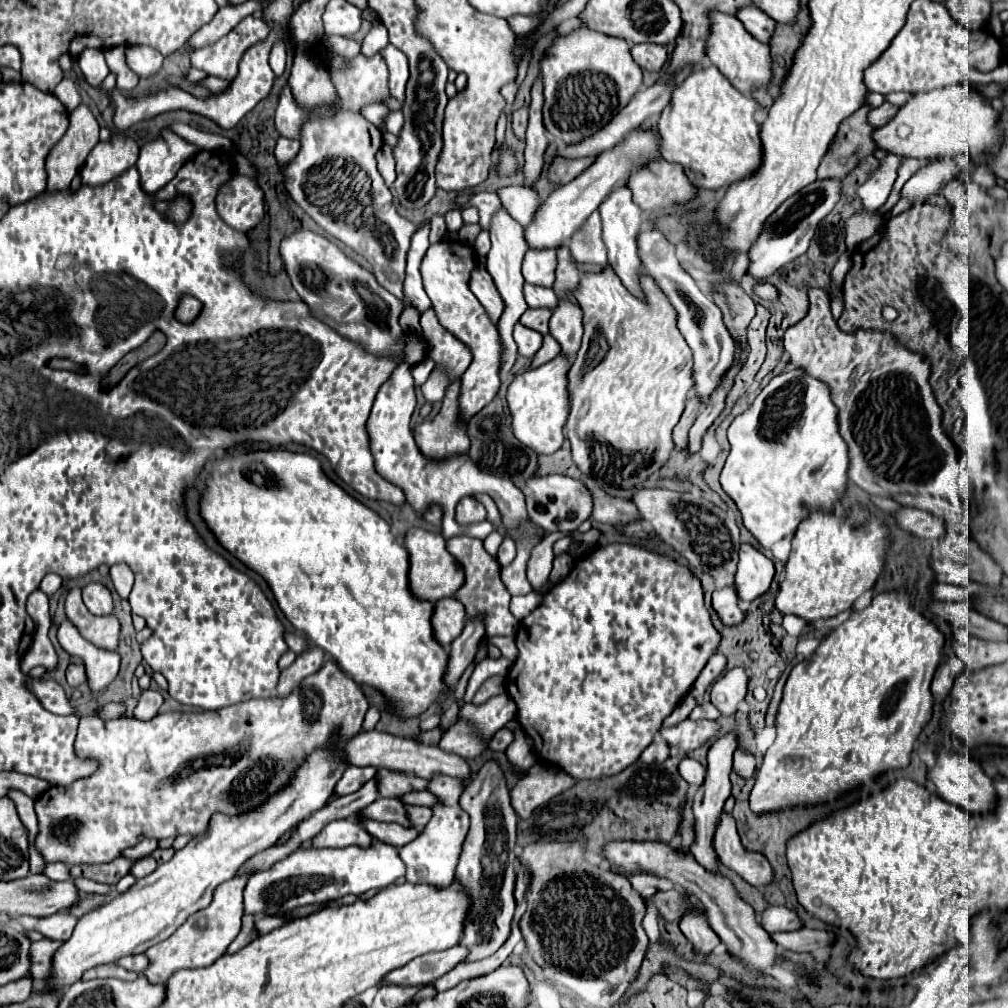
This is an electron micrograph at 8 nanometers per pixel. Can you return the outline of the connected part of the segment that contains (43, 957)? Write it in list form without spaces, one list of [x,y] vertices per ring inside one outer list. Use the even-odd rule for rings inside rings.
[[[41,939],[31,945],[29,977],[33,979],[35,987],[39,987],[43,981],[47,981],[49,971],[51,971],[51,957],[53,957],[55,949],[59,949],[59,945],[61,945],[59,941],[49,941],[49,939]]]

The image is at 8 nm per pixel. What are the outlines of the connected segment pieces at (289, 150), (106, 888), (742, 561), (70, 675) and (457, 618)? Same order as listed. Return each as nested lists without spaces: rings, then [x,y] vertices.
[[[279,137],[277,145],[275,145],[275,157],[281,165],[285,165],[285,161],[295,157],[295,151],[299,151],[299,141],[297,139],[287,139],[287,137]]]
[[[77,878],[75,884],[80,891],[86,893],[107,894],[111,890],[110,885],[100,884],[86,878]]]
[[[741,545],[737,575],[735,575],[735,589],[739,599],[753,601],[759,595],[763,595],[769,589],[773,575],[775,567],[769,557],[765,557],[751,545]]]
[[[69,663],[69,667],[66,669],[66,680],[69,685],[78,687],[86,679],[86,671],[83,663]]]
[[[453,597],[439,599],[433,609],[431,627],[433,627],[433,637],[439,645],[443,647],[451,645],[451,641],[455,641],[455,637],[459,637],[459,633],[465,627],[465,613],[459,601],[455,601]]]

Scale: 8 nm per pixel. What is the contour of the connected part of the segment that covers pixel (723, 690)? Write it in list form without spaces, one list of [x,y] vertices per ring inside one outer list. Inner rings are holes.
[[[741,667],[725,671],[713,685],[711,685],[711,703],[723,713],[733,715],[737,705],[745,699],[747,693],[747,677]]]

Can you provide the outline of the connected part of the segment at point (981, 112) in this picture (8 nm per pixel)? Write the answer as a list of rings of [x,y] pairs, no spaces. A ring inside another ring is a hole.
[[[961,85],[941,87],[941,89],[911,93],[907,103],[899,107],[895,117],[881,129],[875,129],[871,139],[877,149],[899,157],[937,157],[937,155],[959,155],[959,153],[975,155],[993,147],[1001,139],[1001,129],[997,127],[997,119],[999,119],[999,113],[991,109],[987,99],[977,91],[965,89]]]

